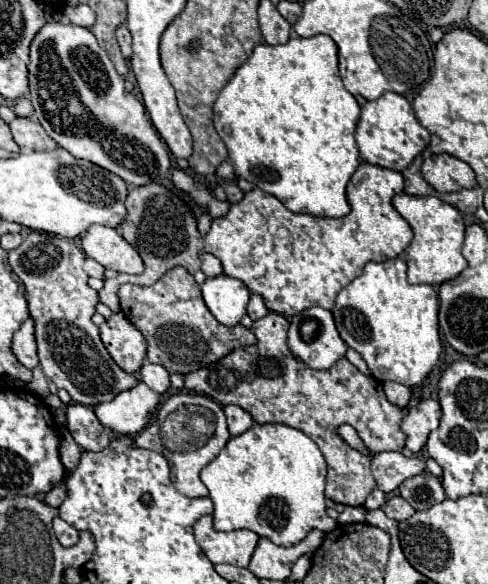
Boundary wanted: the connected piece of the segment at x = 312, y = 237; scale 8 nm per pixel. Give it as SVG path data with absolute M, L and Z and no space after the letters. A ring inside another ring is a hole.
M362 161L346 187L352 211L346 217L334 219L334 217L314 217L308 213L306 215L292 213L288 207L284 207L282 201L256 187L248 191L240 203L232 205L226 217L212 221L212 227L204 237L204 251L216 255L222 261L224 273L228 277L240 279L252 293L262 295L270 311L276 311L284 317L292 317L314 305L332 309L336 295L354 277L362 273L368 261L386 261L400 257L408 247L408 241L412 241L412 227L408 225L408 221L404 221L404 217L400 217L400 213L396 213L396 207L392 205L392 197L402 191L404 191L404 177L400 171L380 169L380 165L368 165L366 161ZM270 221L278 221L278 225L284 229L280 237L276 237L270 231Z

